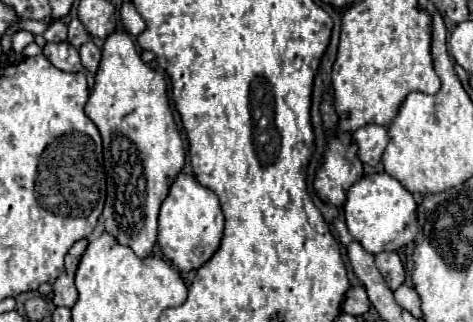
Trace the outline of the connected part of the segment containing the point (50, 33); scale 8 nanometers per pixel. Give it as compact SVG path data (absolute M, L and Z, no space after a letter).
M52 21L44 33L44 39L46 41L66 41L66 33L68 33L68 27L62 21Z

